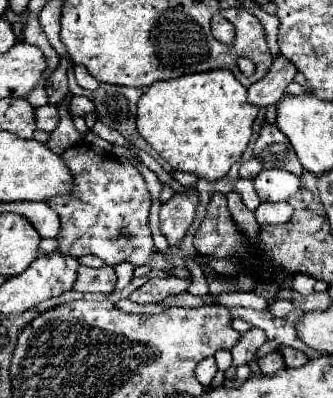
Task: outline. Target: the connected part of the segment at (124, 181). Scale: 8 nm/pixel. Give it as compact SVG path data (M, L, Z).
M86 143L66 149L62 157L74 175L74 189L66 197L46 201L62 219L58 251L72 257L96 255L106 265L118 265L124 261L134 267L150 265L152 255L158 251L148 225L152 197L138 169L128 163L120 163L112 155L96 153Z

